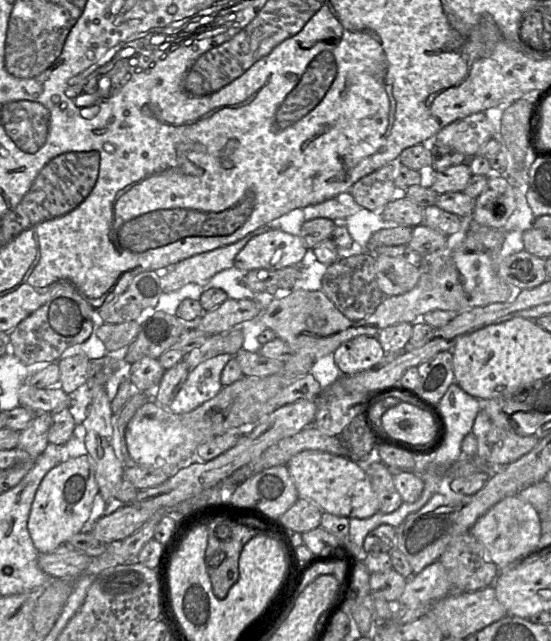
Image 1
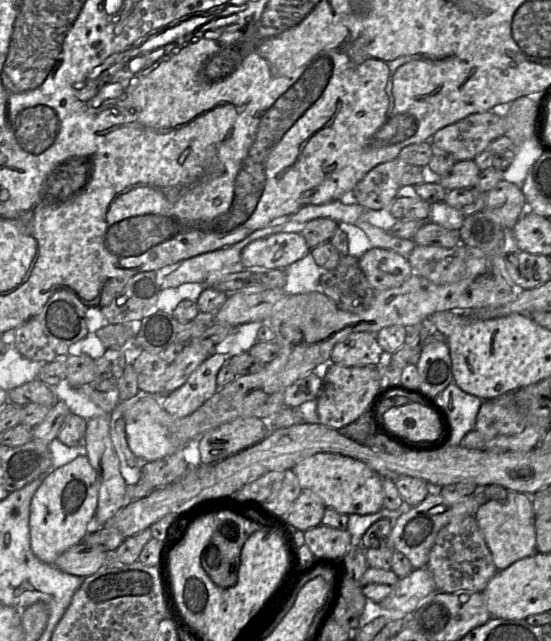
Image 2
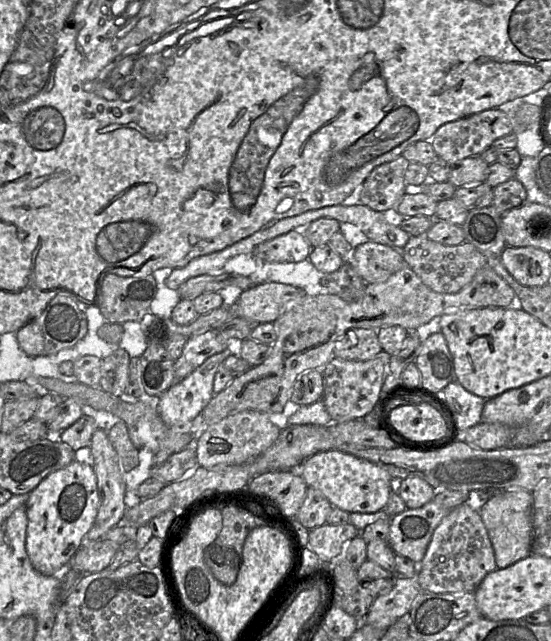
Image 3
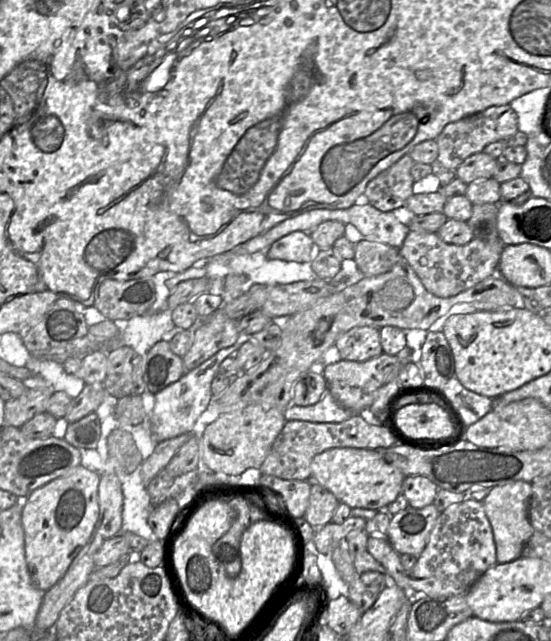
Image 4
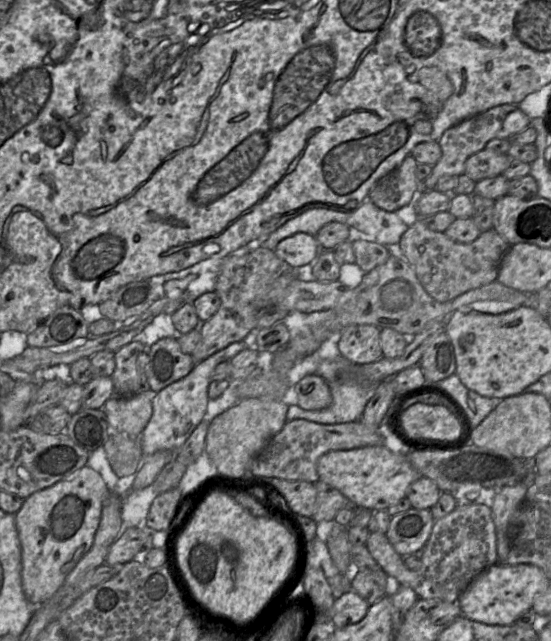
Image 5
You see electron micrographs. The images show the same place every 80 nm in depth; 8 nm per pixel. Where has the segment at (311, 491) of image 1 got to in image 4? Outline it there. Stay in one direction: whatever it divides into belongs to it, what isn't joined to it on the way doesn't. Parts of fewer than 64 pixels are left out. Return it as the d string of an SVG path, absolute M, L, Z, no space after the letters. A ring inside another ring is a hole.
M332 448L316 455L310 464L311 482L330 491L350 508L385 510L402 493L404 474L389 464L379 450Z

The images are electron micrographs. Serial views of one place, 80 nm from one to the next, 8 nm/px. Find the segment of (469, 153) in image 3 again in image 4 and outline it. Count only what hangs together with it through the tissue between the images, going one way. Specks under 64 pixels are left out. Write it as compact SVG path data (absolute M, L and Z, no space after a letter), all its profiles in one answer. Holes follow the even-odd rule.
M510 105L491 106L444 127L435 139L438 145L437 161L447 169L456 170L467 157L482 152L488 144L504 140L518 131L518 116Z

